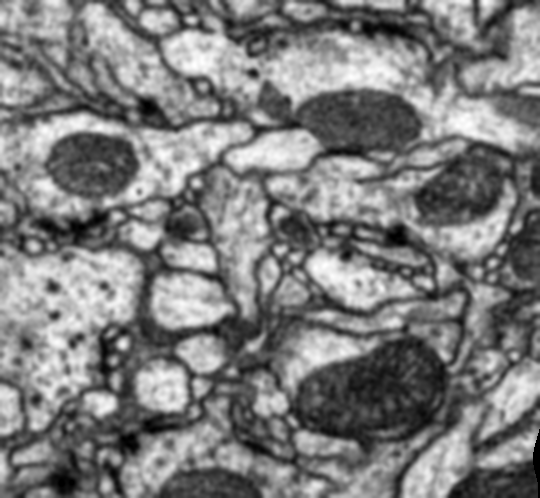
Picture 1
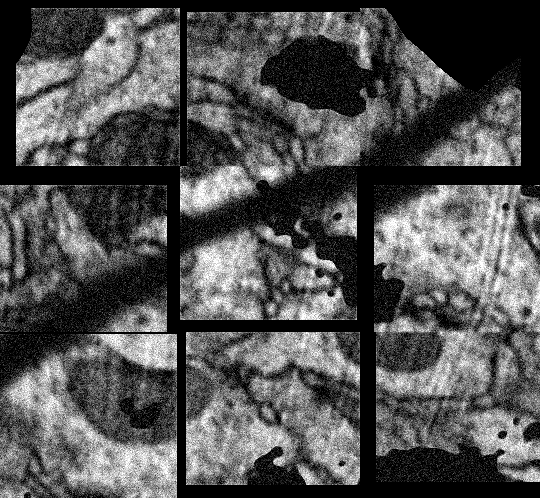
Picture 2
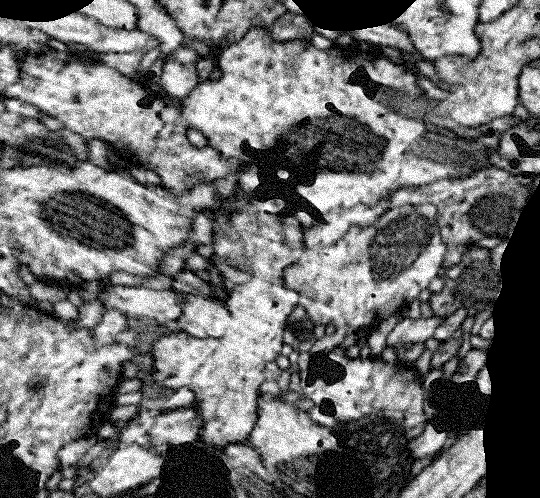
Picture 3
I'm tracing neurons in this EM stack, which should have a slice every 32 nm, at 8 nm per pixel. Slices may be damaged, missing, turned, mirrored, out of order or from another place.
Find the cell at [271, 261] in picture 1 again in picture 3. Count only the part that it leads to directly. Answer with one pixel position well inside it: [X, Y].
[271, 372]

